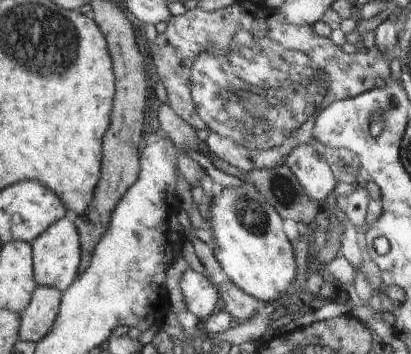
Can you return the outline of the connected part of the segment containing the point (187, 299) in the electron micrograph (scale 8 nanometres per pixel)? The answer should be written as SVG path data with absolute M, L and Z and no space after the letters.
M186 270L180 278L180 288L188 312L192 312L201 324L221 306L218 288L200 272Z

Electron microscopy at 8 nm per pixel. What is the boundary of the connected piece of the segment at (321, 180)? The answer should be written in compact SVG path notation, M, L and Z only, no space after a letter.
M311 144L296 146L285 158L285 164L298 178L304 192L319 204L328 198L336 186L337 181L328 162Z

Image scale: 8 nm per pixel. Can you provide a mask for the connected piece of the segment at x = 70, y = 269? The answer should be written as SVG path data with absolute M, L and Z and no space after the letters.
M67 216L51 224L31 242L31 247L34 280L37 285L56 288L58 292L63 293L76 282L82 256L80 239L72 217Z

